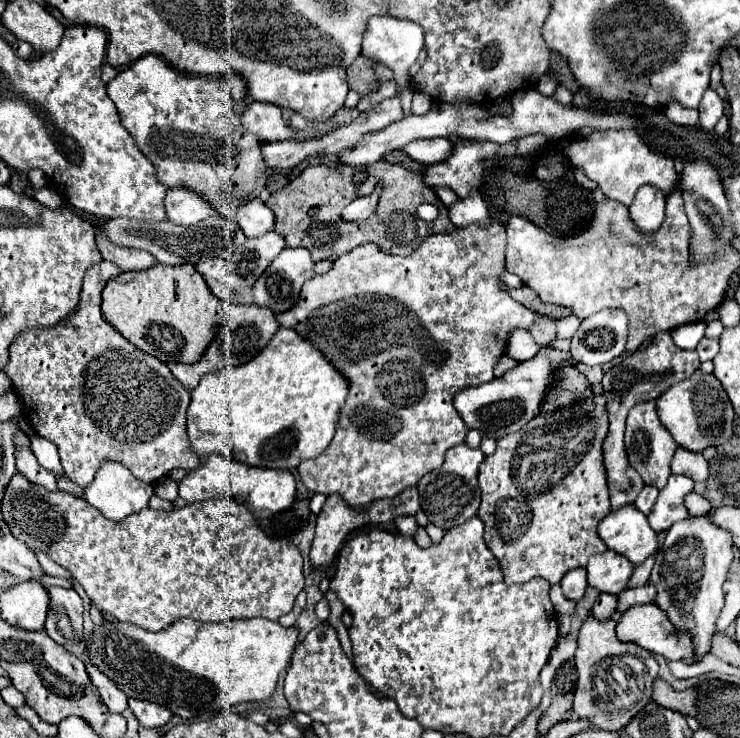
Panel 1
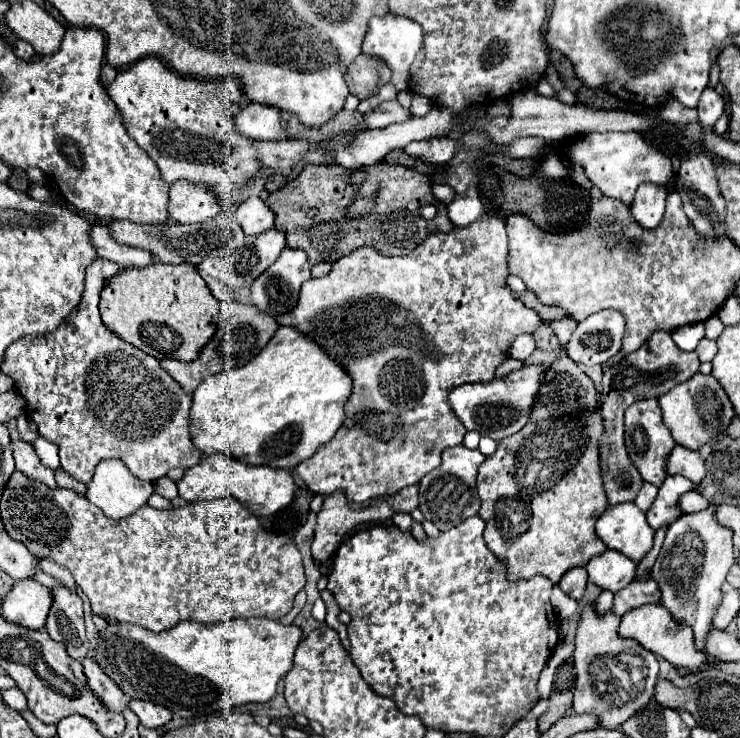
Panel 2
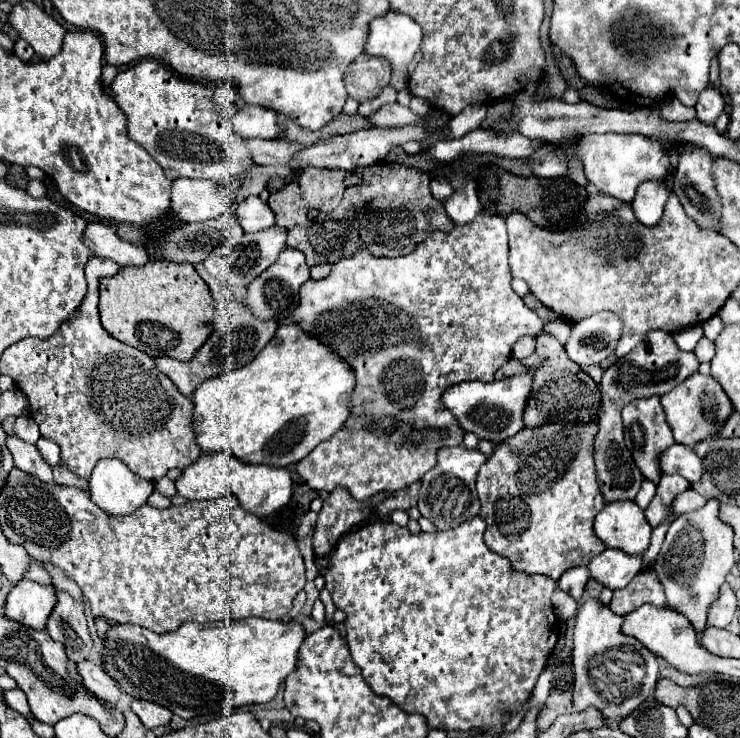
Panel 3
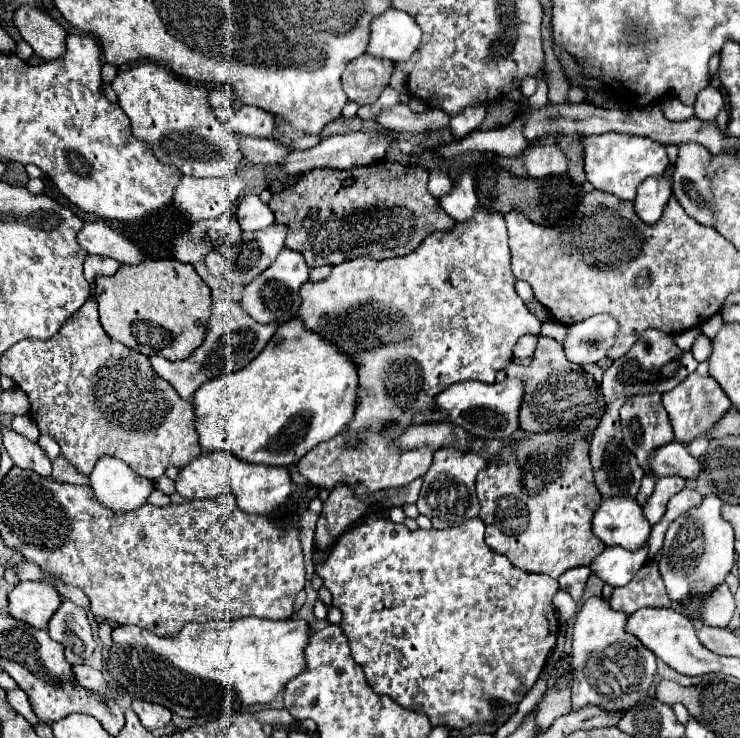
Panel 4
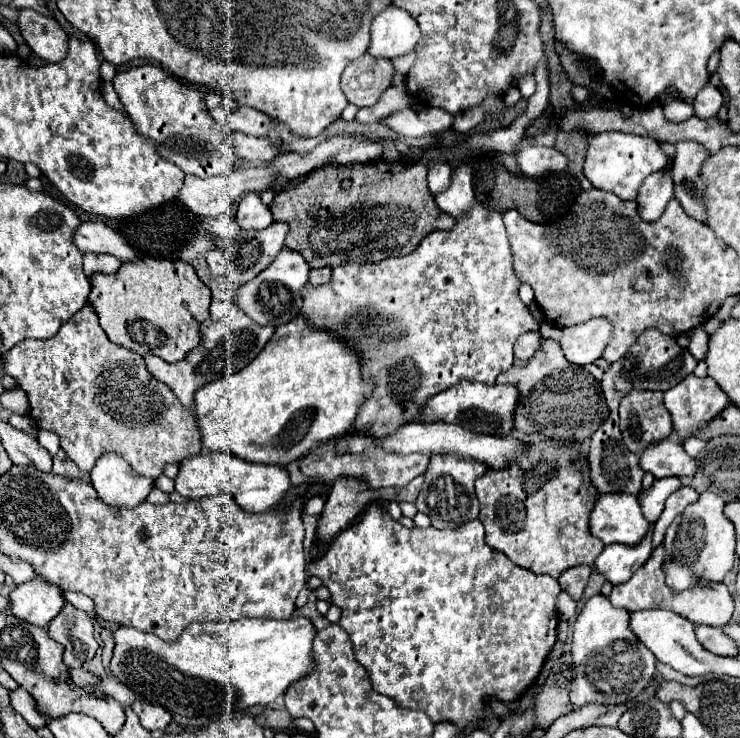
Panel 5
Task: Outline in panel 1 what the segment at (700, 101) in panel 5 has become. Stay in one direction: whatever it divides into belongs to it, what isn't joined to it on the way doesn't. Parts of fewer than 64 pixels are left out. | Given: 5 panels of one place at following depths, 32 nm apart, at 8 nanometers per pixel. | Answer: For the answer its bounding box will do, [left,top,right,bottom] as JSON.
[698,90,724,130]

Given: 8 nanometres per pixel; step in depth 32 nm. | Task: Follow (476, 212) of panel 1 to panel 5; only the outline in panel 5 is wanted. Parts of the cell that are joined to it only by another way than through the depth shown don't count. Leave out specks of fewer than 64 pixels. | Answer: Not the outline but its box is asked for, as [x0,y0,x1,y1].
[436,164,474,218]

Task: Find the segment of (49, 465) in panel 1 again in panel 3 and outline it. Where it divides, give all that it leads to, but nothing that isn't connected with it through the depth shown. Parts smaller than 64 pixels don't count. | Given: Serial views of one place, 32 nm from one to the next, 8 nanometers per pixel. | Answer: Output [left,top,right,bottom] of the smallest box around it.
[36,438,60,468]

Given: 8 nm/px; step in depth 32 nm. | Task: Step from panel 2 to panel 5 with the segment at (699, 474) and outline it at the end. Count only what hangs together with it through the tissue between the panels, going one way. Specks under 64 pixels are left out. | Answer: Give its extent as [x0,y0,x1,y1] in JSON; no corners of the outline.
[640,440,696,478]

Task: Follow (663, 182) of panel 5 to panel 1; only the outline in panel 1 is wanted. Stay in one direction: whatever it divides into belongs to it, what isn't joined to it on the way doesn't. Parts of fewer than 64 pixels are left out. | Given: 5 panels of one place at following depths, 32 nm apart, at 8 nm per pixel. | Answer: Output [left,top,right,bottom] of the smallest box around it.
[630,186,666,234]

